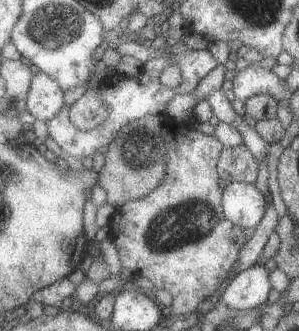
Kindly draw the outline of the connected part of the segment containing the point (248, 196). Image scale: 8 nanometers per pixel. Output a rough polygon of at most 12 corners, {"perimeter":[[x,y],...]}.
{"perimeter":[[252,183],[223,189],[226,216],[256,228],[267,211],[266,196]]}

